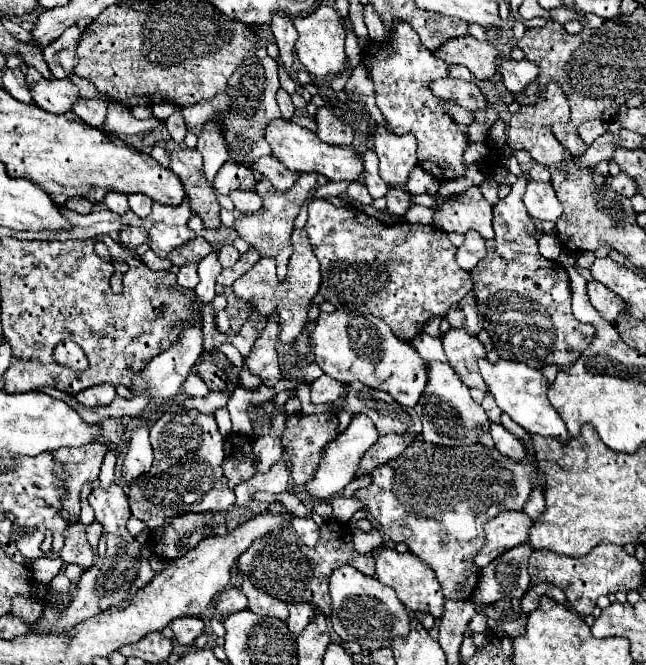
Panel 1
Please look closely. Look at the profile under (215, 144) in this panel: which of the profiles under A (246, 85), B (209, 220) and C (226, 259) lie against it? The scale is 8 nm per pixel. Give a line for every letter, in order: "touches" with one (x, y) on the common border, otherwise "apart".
A: touches (221, 130)
B: touches (202, 167)
C: apart

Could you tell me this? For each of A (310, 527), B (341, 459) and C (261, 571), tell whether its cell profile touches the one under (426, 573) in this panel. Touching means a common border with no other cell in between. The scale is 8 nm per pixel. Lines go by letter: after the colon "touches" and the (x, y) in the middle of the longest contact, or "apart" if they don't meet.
A: apart
B: apart
C: touches (374, 563)

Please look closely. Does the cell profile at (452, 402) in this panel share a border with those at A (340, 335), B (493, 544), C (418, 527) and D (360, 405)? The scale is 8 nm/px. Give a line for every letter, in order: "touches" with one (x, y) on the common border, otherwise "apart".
A: touches (425, 385)
B: apart
C: touches (445, 445)
D: touches (420, 421)

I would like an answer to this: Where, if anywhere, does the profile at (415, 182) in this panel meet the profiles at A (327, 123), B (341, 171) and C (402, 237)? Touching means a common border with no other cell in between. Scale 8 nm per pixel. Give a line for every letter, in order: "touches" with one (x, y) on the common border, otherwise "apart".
A: apart
B: apart
C: apart

